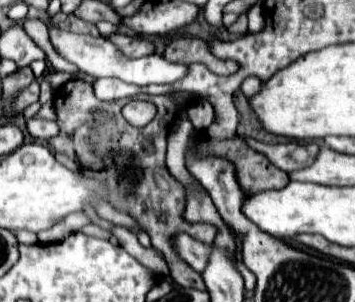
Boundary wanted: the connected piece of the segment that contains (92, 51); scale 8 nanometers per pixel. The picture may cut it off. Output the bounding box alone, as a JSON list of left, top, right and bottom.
[50,28,188,84]

